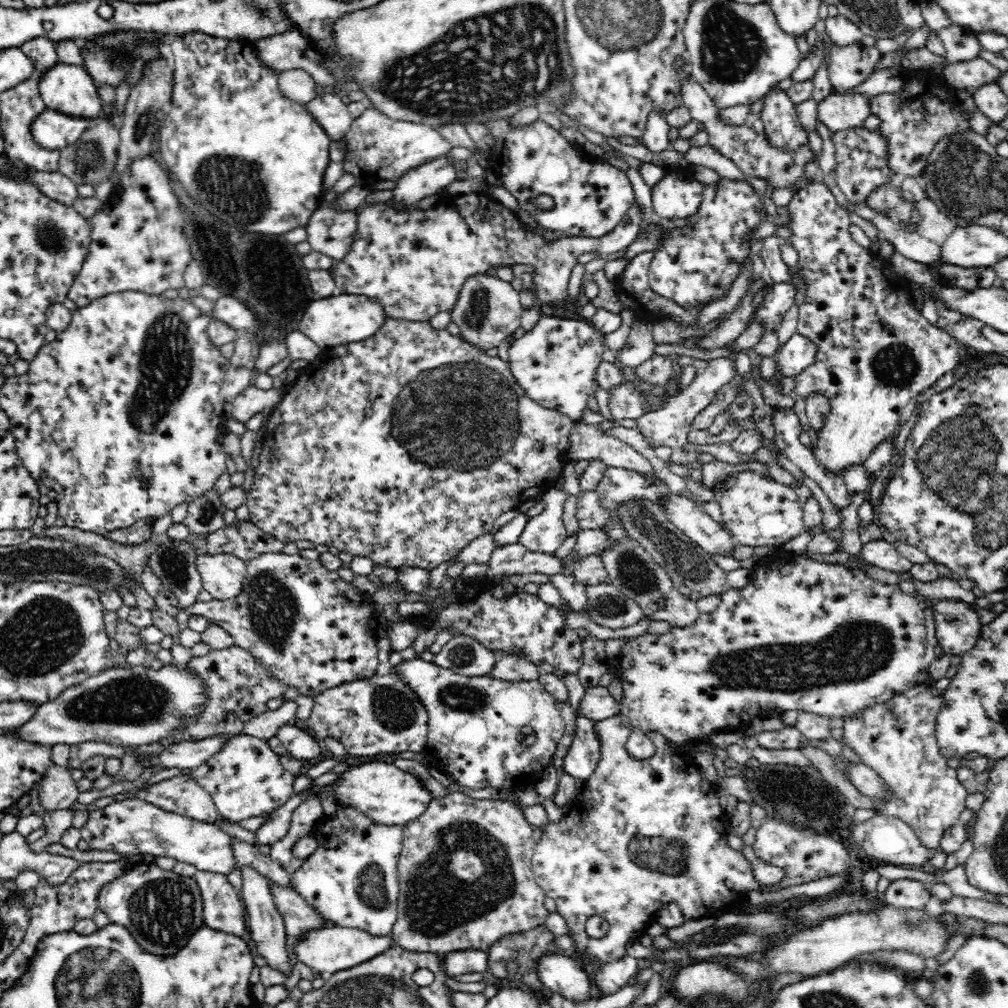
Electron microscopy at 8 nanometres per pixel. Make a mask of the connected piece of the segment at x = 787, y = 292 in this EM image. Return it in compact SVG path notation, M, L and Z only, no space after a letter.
M790 280L773 283L768 294L759 306L756 314L757 322L766 322L766 332L776 332L784 312L794 304L794 296L797 295L797 287Z

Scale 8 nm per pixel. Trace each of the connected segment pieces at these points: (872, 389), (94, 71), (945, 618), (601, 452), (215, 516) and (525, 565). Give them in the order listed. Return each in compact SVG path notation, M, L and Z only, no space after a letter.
M819 181L817 183L810 183L806 185L803 189L800 189L797 192L797 194L791 199L791 201L787 204L787 208L789 212L788 227L790 228L790 230L792 230L792 236L788 239L787 242L789 242L792 246L794 246L794 248L796 248L796 250L798 251L799 261L797 262L795 270L799 271L799 274L803 276L803 279L807 284L807 291L805 292L805 304L799 307L797 334L802 334L804 336L807 336L817 346L817 355L814 364L811 364L810 366L808 366L808 368L805 368L804 370L802 370L802 372L797 374L797 385L795 386L794 393L800 394L802 398L806 398L806 396L808 396L808 394L812 394L812 392L823 392L824 394L827 394L827 396L829 396L831 411L830 414L825 418L825 423L823 424L823 427L819 431L817 431L818 438L816 438L816 445L814 446L812 451L814 453L814 456L816 457L816 460L818 460L818 464L825 466L828 470L831 470L836 474L840 474L840 470L842 470L842 468L848 468L848 466L852 466L852 464L863 464L866 458L868 458L868 456L870 456L870 454L874 452L874 448L876 448L876 446L878 446L878 444L880 444L880 442L882 442L884 438L888 438L888 434L890 434L890 432L892 432L894 428L896 428L896 424L898 424L898 420L902 418L902 410L904 410L904 406L906 406L906 404L908 404L908 402L912 400L912 398L915 399L916 396L920 394L920 392L926 390L929 386L934 384L934 382L936 382L938 378L942 378L942 376L944 376L946 372L950 372L950 370L954 370L954 368L956 368L956 364L958 364L959 354L960 354L960 352L958 351L960 350L960 343L953 336L950 336L950 334L948 334L946 330L932 325L932 323L930 323L930 321L921 313L921 311L915 308L915 304L914 304L914 308L910 308L910 310L900 310L900 306L902 306L900 302L886 302L886 300L888 300L888 298L886 298L888 294L892 294L892 292L898 292L898 284L900 284L900 278L896 276L897 271L892 272L893 268L891 267L891 264L888 263L888 261L885 261L886 270L884 270L884 261L877 258L877 256L872 252L872 248L869 249L863 248L862 246L858 245L856 241L852 239L852 236L850 235L850 230L848 229L852 224L850 223L849 212L846 209L844 209L842 205L838 204L838 201L836 201L830 188L828 188L828 186L826 186L823 182Z
M112 30L104 34L96 34L94 38L81 39L80 51L84 67L97 87L110 85L117 89L122 83L128 82L132 88L140 84L144 78L144 69L148 62L156 62L162 58L159 42L155 42L148 32L142 30Z
M939 600L932 607L935 637L946 655L961 655L974 648L982 623L973 604Z
M582 420L575 423L575 429L569 436L569 444L571 444L570 456L574 460L576 458L602 460L607 465L646 475L648 479L654 479L654 481L659 479L654 475L650 460L640 452L614 436L604 435L603 430L594 425L585 424Z
M212 489L187 504L187 516L183 523L192 534L210 535L225 527L222 519L224 512L226 507L222 505L219 494Z
M498 545L490 558L488 577L496 579L505 575L544 574L547 577L556 574L573 575L574 564L565 565L563 559L555 554L530 552L523 545Z

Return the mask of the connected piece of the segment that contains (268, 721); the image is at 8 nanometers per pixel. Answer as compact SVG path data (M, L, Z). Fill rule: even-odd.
M284 698L284 702L278 709L268 709L246 722L242 734L254 736L267 743L269 738L277 734L281 726L290 725L296 720L296 708L295 699Z

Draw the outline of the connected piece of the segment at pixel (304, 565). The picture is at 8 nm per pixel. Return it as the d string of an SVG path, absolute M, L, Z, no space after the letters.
M281 551L262 554L248 561L246 569L242 593L233 601L196 602L182 609L190 616L203 616L221 626L234 638L236 646L248 649L262 660L272 677L280 679L284 685L296 686L300 694L315 697L334 686L372 678L381 670L376 640L382 632L368 626L368 622L378 615L371 606L370 595L360 594L352 584L343 582L335 571L327 570L318 560L306 560L298 554L283 554Z

